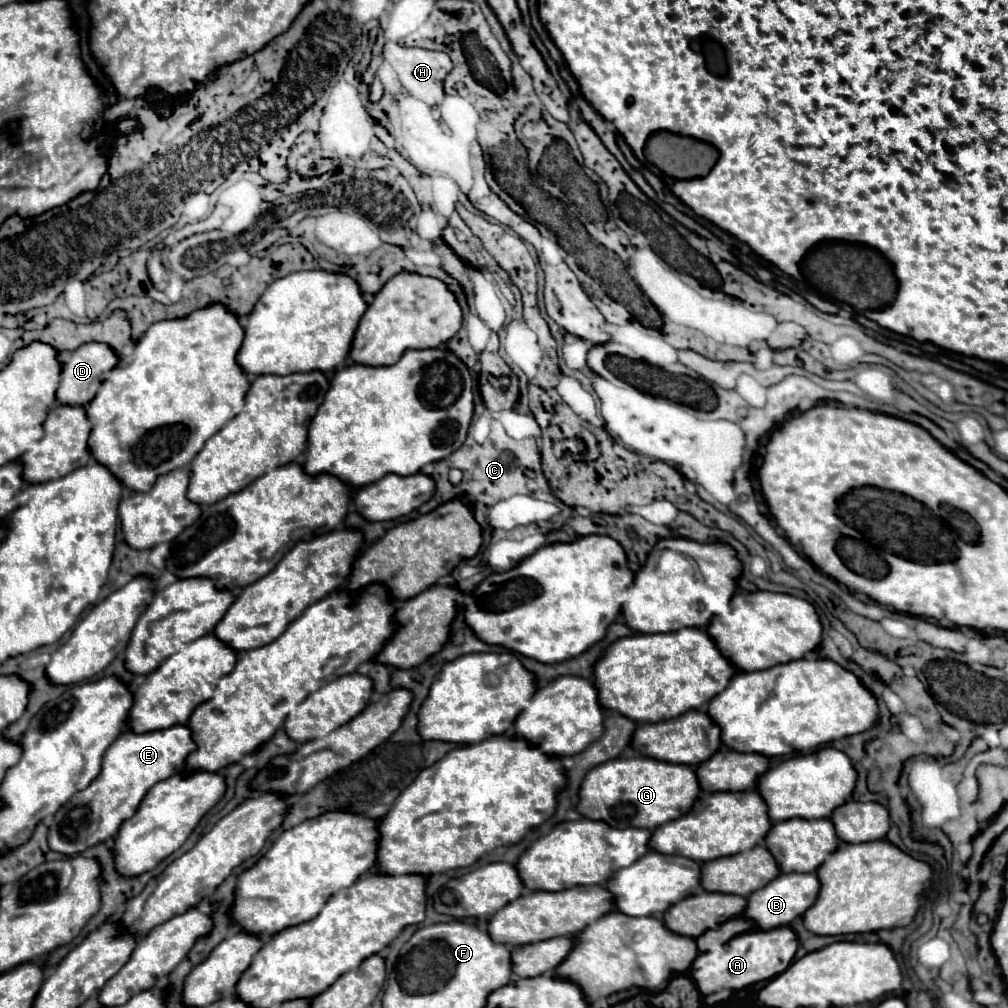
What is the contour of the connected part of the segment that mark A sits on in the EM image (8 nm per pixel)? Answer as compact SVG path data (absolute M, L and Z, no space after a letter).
M788 926L774 930L744 932L744 936L736 936L736 940L730 940L720 948L698 954L698 958L690 968L690 976L704 996L724 988L740 990L744 986L770 980L780 972L784 972L792 964L796 952L798 952L798 936Z

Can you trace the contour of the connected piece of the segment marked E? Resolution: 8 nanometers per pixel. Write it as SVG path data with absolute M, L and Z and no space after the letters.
M176 724L164 730L152 732L132 732L124 730L108 748L102 760L102 772L88 788L76 792L52 818L52 834L48 828L48 844L60 854L78 854L86 848L110 840L124 820L132 818L140 808L146 792L160 780L182 770L186 766L188 754L194 750L192 730L186 724Z

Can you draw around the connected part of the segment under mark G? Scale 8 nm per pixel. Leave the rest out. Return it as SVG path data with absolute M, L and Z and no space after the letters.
M648 756L616 758L592 768L580 788L578 812L590 820L604 820L612 828L648 828L656 830L668 820L686 816L698 800L702 788L694 768L686 764L668 764Z

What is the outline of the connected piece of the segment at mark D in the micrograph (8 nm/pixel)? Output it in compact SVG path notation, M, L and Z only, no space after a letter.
M89 342L82 344L73 351L64 351L58 354L58 360L62 364L62 380L58 386L58 400L66 404L88 404L94 396L100 384L104 382L104 374L110 372L114 366L118 366L118 354L108 344Z

